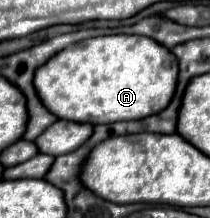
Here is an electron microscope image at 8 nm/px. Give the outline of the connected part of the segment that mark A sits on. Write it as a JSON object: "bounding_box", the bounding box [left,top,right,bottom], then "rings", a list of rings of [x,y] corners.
{"bounding_box":[34,35,178,123],"rings":[[[138,35],[84,39],[56,53],[34,75],[42,103],[60,119],[80,123],[116,123],[164,111],[178,85],[178,59],[168,47]]]}

